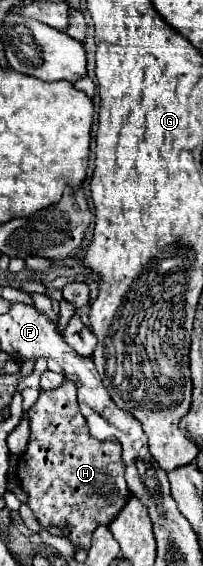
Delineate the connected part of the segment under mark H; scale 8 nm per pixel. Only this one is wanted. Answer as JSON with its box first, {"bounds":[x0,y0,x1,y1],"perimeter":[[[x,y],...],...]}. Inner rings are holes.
{"bounds":[18,382,130,548],"perimeter":[[[64,382],[56,390],[42,390],[38,402],[28,410],[30,414],[30,440],[28,450],[18,458],[18,478],[24,494],[28,496],[28,506],[32,508],[34,516],[38,518],[40,526],[64,526],[64,520],[68,522],[68,530],[64,530],[64,536],[68,536],[76,546],[90,548],[90,538],[96,526],[110,524],[118,512],[126,506],[130,498],[130,490],[124,480],[124,462],[122,462],[122,446],[114,440],[98,442],[90,436],[86,418],[82,418],[82,412],[78,410],[76,400],[76,386],[72,382]]]}

